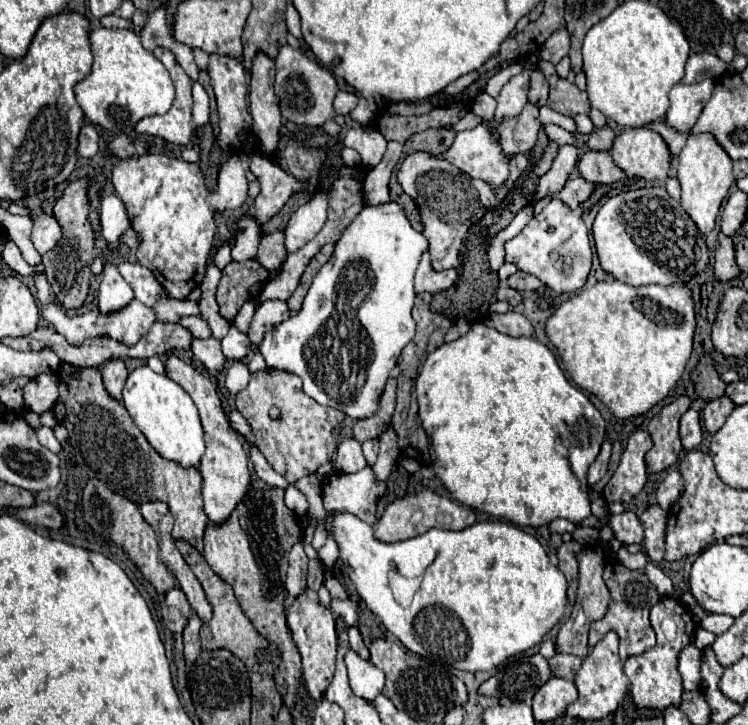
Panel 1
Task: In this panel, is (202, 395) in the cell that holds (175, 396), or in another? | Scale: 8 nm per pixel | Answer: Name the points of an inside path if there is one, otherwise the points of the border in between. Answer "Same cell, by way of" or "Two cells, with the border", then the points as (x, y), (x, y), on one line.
Two cells, with the border (165, 373), (191, 396), (195, 406), (198, 408), (206, 446), (198, 468)

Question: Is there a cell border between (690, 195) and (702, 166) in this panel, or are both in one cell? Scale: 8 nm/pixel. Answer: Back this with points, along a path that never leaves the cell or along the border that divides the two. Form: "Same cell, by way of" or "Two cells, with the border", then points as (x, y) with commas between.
Same cell, by way of (687, 180)

